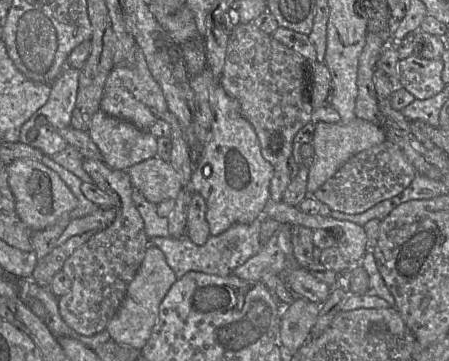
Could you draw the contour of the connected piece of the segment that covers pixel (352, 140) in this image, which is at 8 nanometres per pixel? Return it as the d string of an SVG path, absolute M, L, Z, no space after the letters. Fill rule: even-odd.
M356 117L348 124L316 123L313 146L315 157L309 166L307 190L310 196L320 188L328 179L330 179L351 157L361 151L377 146L386 141L384 130L377 125Z

